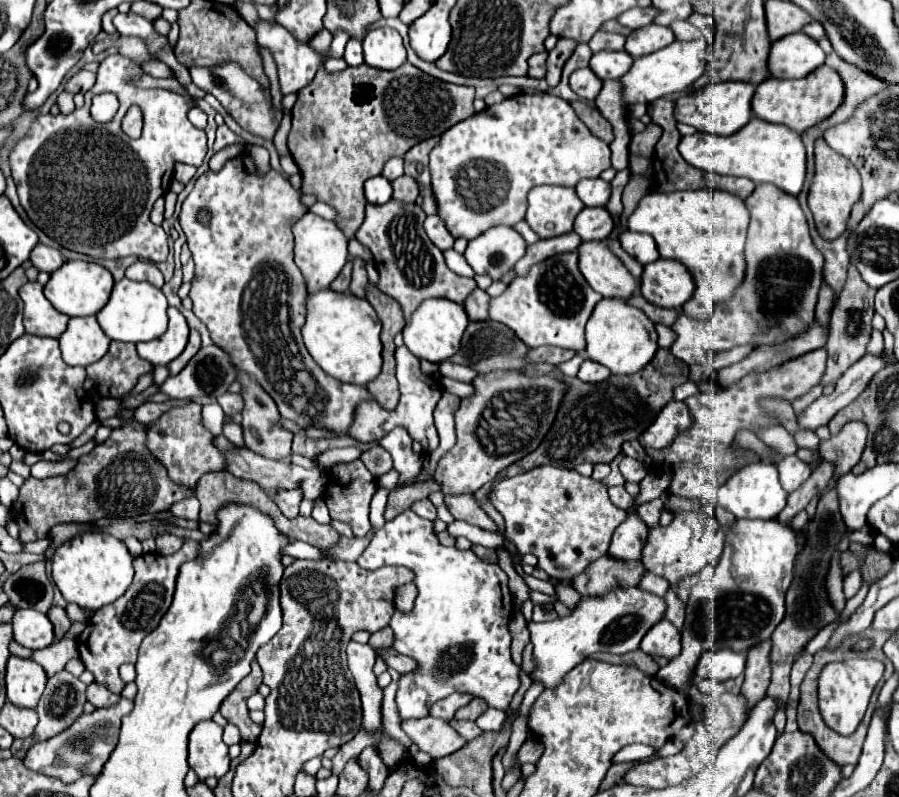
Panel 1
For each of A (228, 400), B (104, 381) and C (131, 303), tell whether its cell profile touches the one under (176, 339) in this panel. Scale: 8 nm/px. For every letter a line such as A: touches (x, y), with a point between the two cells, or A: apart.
A: apart
B: touches (142, 357)
C: touches (161, 334)

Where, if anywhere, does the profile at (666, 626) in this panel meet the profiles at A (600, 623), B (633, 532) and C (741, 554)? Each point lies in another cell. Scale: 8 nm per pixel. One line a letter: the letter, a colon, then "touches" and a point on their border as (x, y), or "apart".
A: touches (648, 630)
B: apart
C: touches (680, 649)

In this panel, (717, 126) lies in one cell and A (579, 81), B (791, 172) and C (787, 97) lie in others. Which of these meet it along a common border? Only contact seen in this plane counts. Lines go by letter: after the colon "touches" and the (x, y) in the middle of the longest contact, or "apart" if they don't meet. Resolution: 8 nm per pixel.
A: apart
B: touches (725, 135)
C: touches (751, 100)

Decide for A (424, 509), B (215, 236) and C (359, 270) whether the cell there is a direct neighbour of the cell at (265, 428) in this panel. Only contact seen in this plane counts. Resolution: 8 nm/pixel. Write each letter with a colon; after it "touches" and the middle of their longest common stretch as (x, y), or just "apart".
A: apart
B: touches (263, 389)
C: apart

